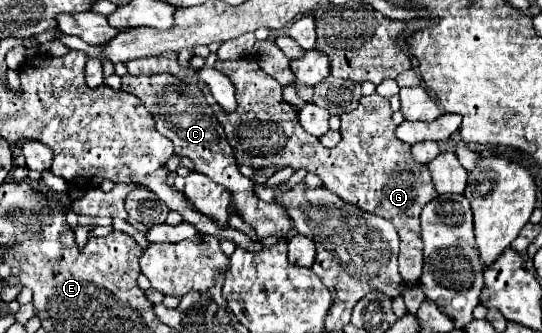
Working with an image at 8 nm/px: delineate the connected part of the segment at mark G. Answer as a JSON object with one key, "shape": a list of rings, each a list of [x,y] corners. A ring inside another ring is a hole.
{"shape":[[[165,52],[162,56],[142,58],[128,62],[126,68],[134,76],[150,76],[150,74],[174,74],[186,84],[198,84],[204,90],[208,104],[212,106],[218,122],[224,126],[226,138],[234,150],[234,156],[240,164],[248,164],[254,168],[304,168],[306,172],[314,172],[322,178],[324,188],[338,194],[344,202],[350,202],[366,212],[374,212],[394,224],[400,236],[400,274],[404,282],[418,282],[422,274],[422,240],[420,240],[420,220],[418,214],[430,198],[436,198],[434,184],[430,182],[430,172],[422,164],[416,164],[410,158],[410,146],[400,142],[394,136],[396,124],[392,122],[392,108],[386,98],[376,92],[370,96],[362,96],[358,108],[340,116],[342,140],[336,148],[322,148],[322,144],[306,134],[298,124],[298,114],[292,104],[282,98],[282,86],[258,66],[254,58],[240,58],[228,62],[216,62],[216,70],[226,74],[236,86],[238,108],[232,114],[226,114],[216,100],[212,98],[208,86],[198,82],[182,70],[176,62],[178,52]]]}

